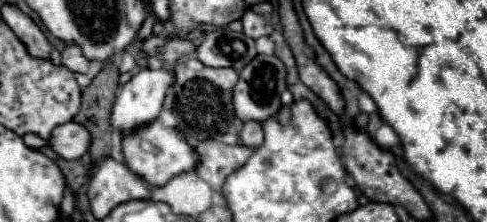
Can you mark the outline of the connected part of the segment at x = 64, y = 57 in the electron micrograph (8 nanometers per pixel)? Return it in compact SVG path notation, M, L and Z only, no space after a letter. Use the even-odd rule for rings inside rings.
M67 45L61 51L61 61L65 67L69 67L75 73L87 73L89 71L89 61L83 57L83 53L77 45Z

